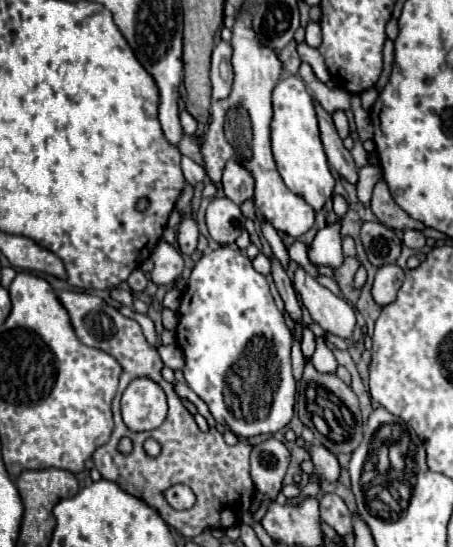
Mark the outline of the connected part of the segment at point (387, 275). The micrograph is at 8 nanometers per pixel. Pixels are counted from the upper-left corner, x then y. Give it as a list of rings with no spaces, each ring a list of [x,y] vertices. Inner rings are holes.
[[[397,264],[379,268],[379,272],[373,280],[373,288],[371,288],[371,296],[373,296],[375,304],[387,306],[389,302],[395,302],[397,290],[401,288],[401,284],[403,284],[403,270]]]

